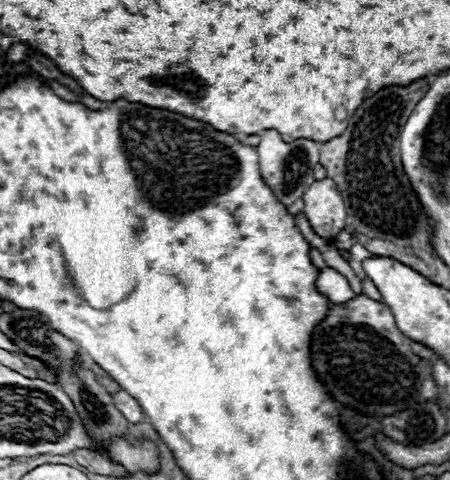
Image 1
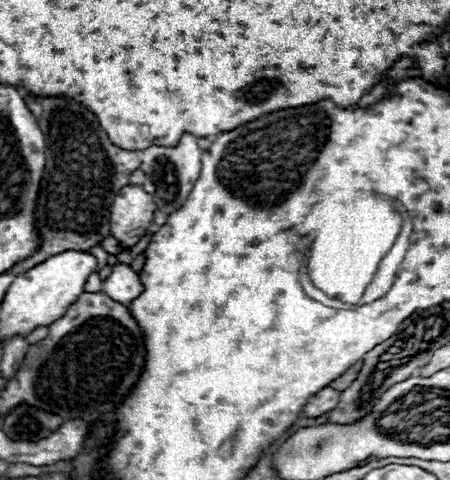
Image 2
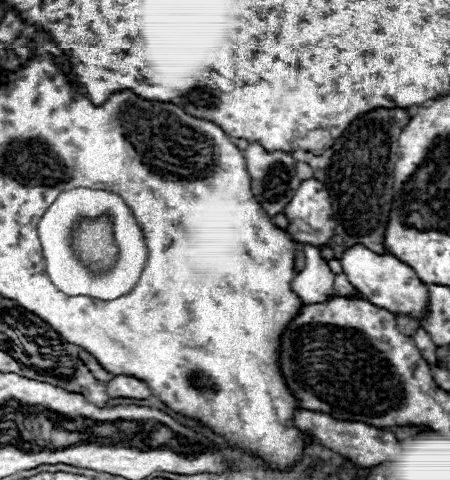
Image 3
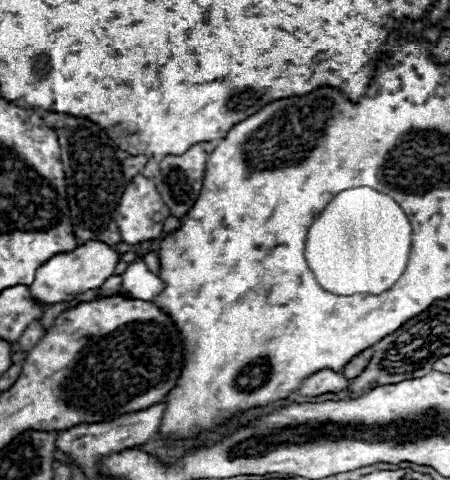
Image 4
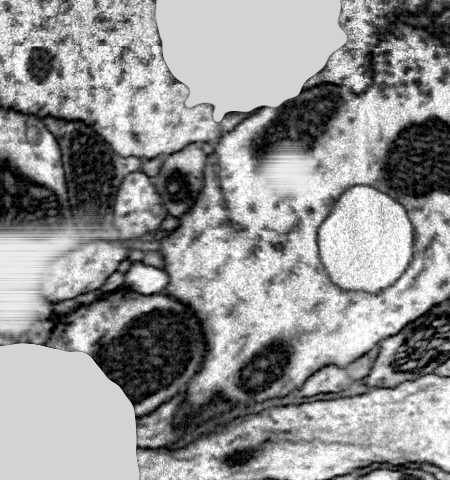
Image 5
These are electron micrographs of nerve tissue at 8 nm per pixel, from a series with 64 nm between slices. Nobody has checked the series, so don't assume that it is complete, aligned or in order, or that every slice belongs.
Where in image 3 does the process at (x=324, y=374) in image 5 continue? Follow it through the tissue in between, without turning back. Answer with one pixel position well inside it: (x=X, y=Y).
(x=122, y=387)

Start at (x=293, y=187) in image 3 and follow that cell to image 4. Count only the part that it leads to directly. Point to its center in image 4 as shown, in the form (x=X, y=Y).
(x=178, y=184)

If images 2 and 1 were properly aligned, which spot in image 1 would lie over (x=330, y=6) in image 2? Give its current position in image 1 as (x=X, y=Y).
(x=119, y=0)

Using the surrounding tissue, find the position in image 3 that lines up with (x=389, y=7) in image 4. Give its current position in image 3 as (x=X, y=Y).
(x=60, y=7)

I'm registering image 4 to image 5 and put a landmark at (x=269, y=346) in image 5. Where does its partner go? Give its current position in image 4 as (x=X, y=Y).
(x=261, y=345)

